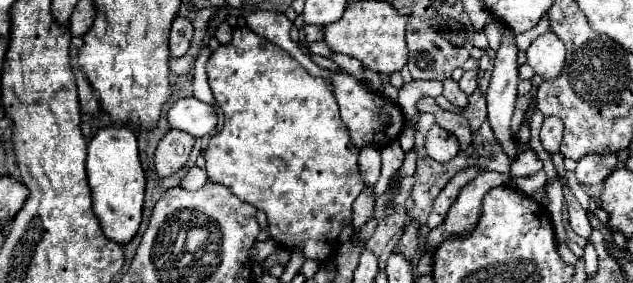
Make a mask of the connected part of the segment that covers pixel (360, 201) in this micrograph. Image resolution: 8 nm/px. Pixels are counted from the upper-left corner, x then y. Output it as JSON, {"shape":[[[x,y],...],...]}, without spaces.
{"shape":[[[364,189],[362,195],[354,201],[354,213],[352,213],[352,225],[354,225],[354,231],[360,229],[360,227],[370,219],[372,207],[374,207],[372,189]]]}

